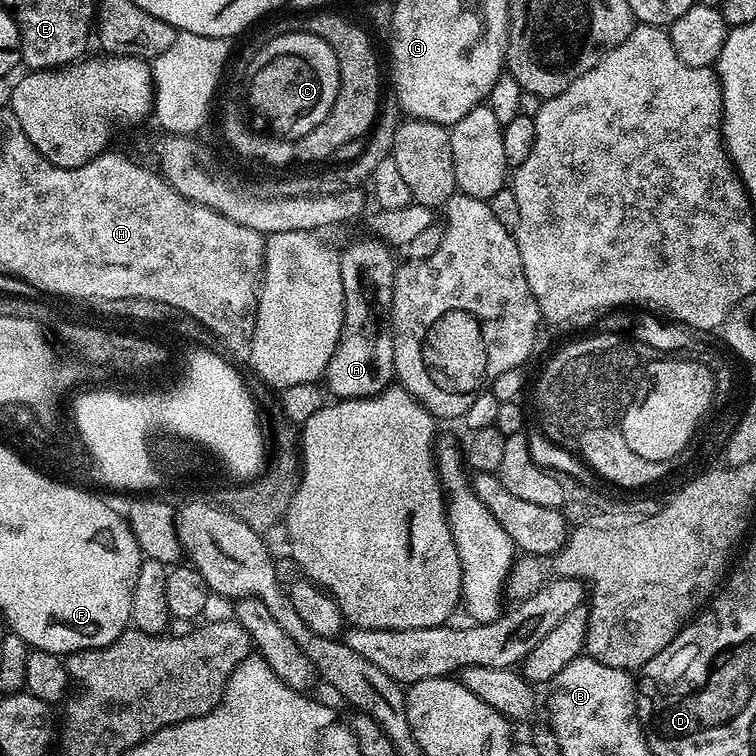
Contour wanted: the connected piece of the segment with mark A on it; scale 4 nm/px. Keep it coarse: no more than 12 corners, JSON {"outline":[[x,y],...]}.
{"outline":[[383,240],[338,256],[344,317],[322,377],[336,400],[396,375],[398,260]]}

